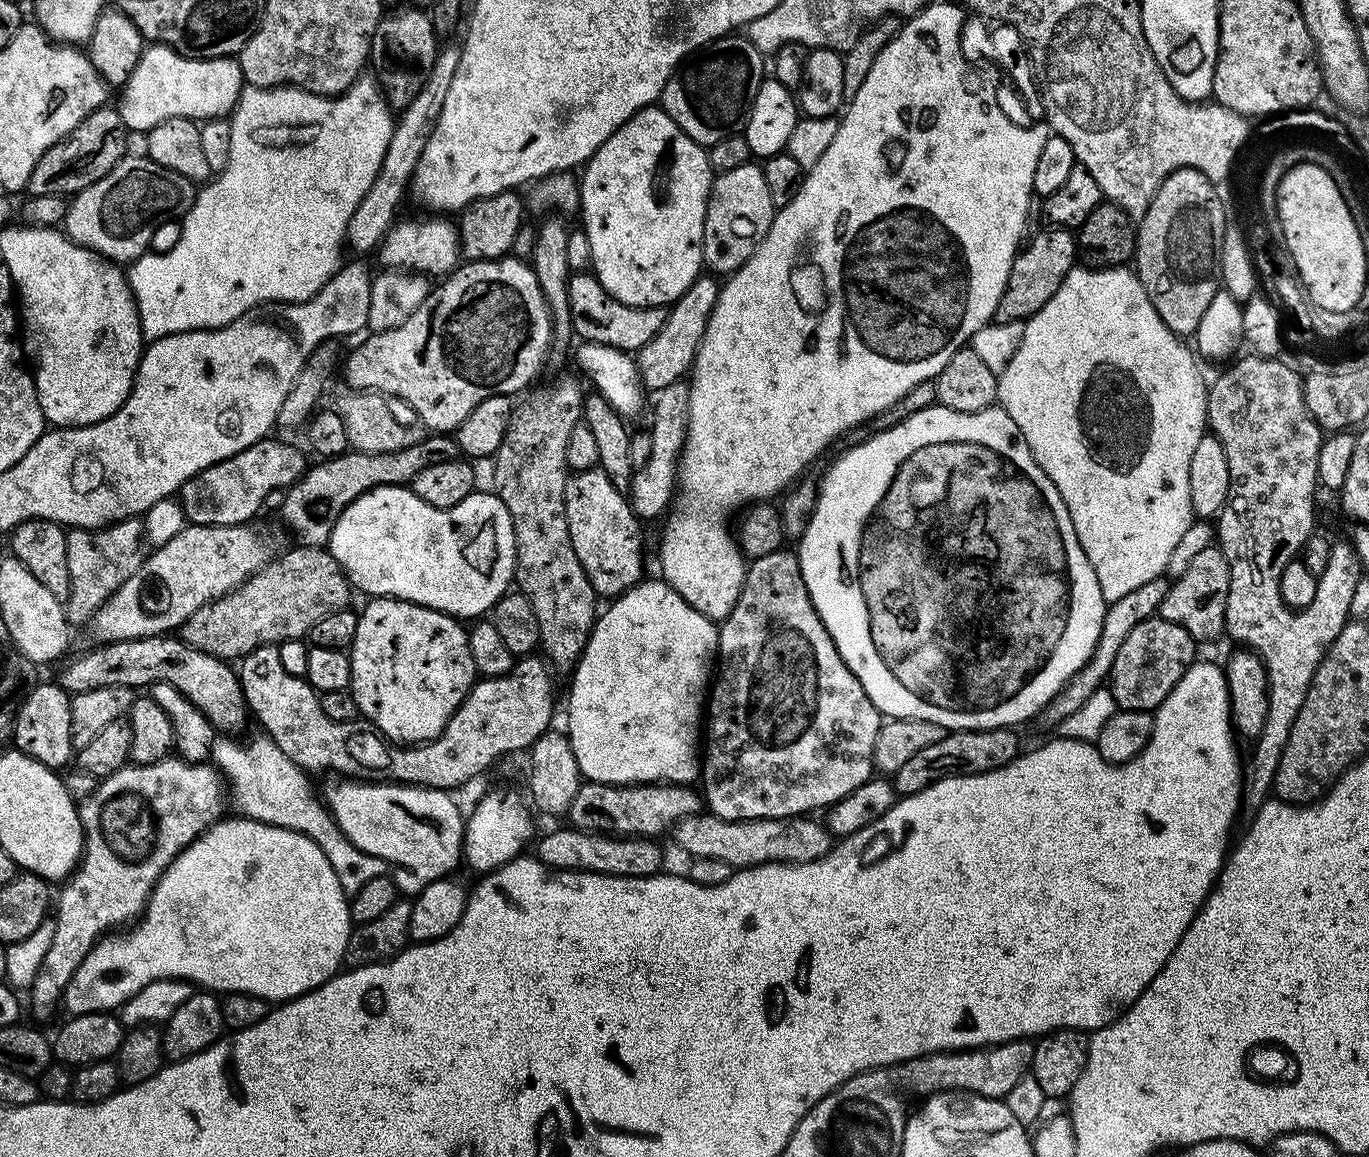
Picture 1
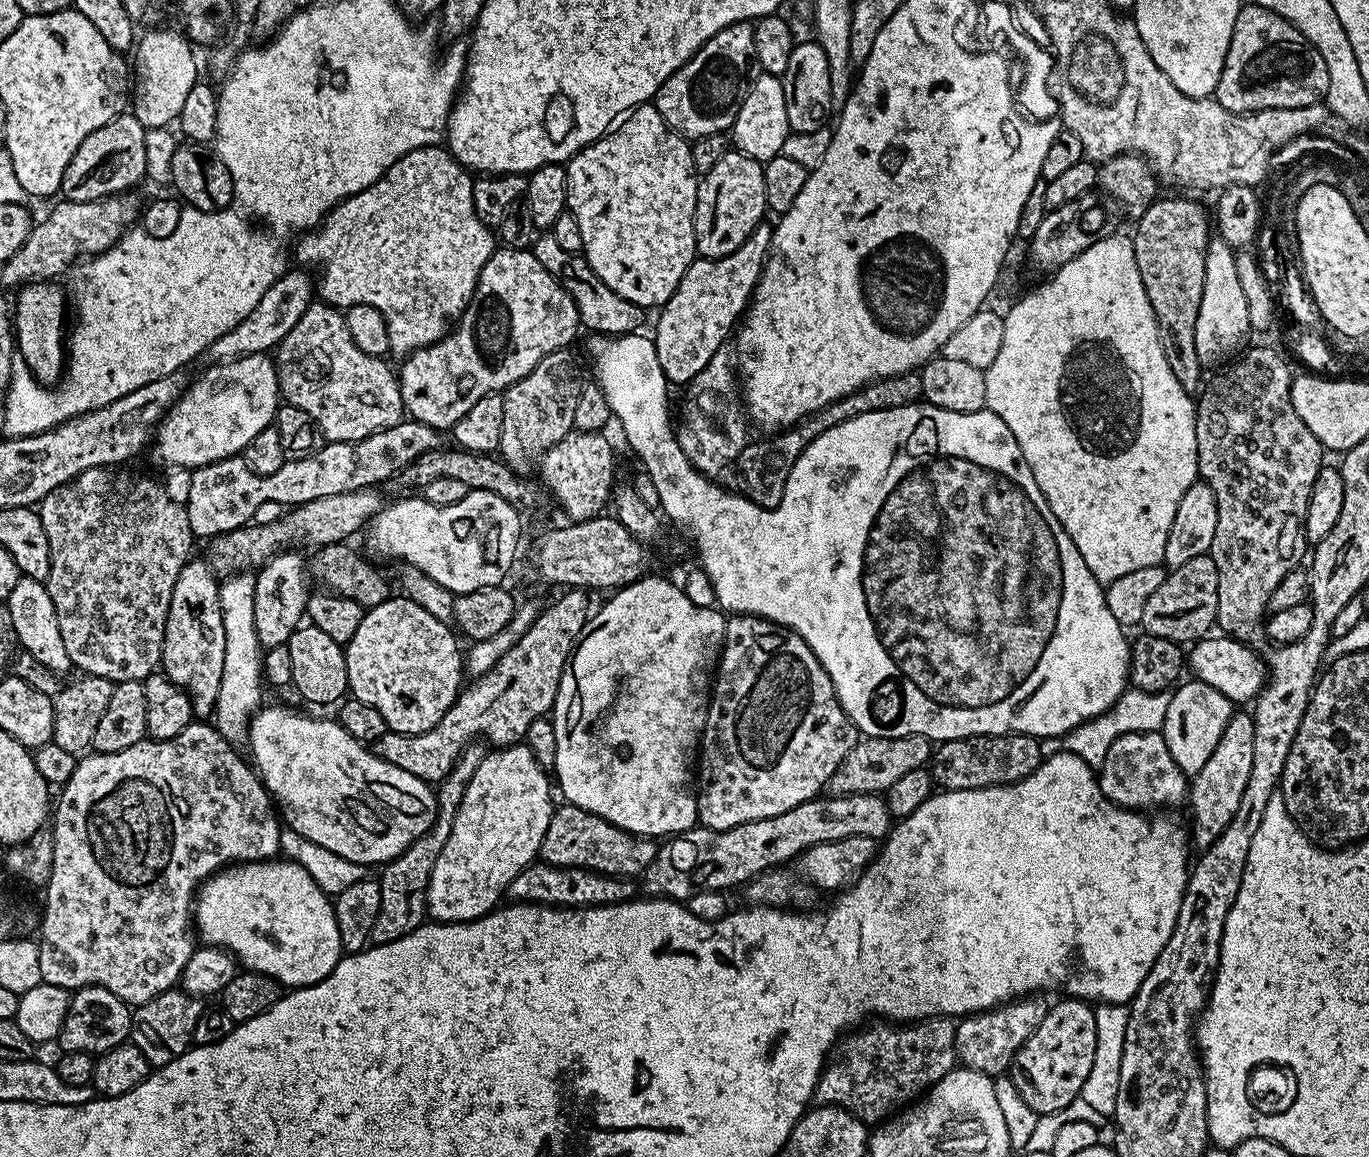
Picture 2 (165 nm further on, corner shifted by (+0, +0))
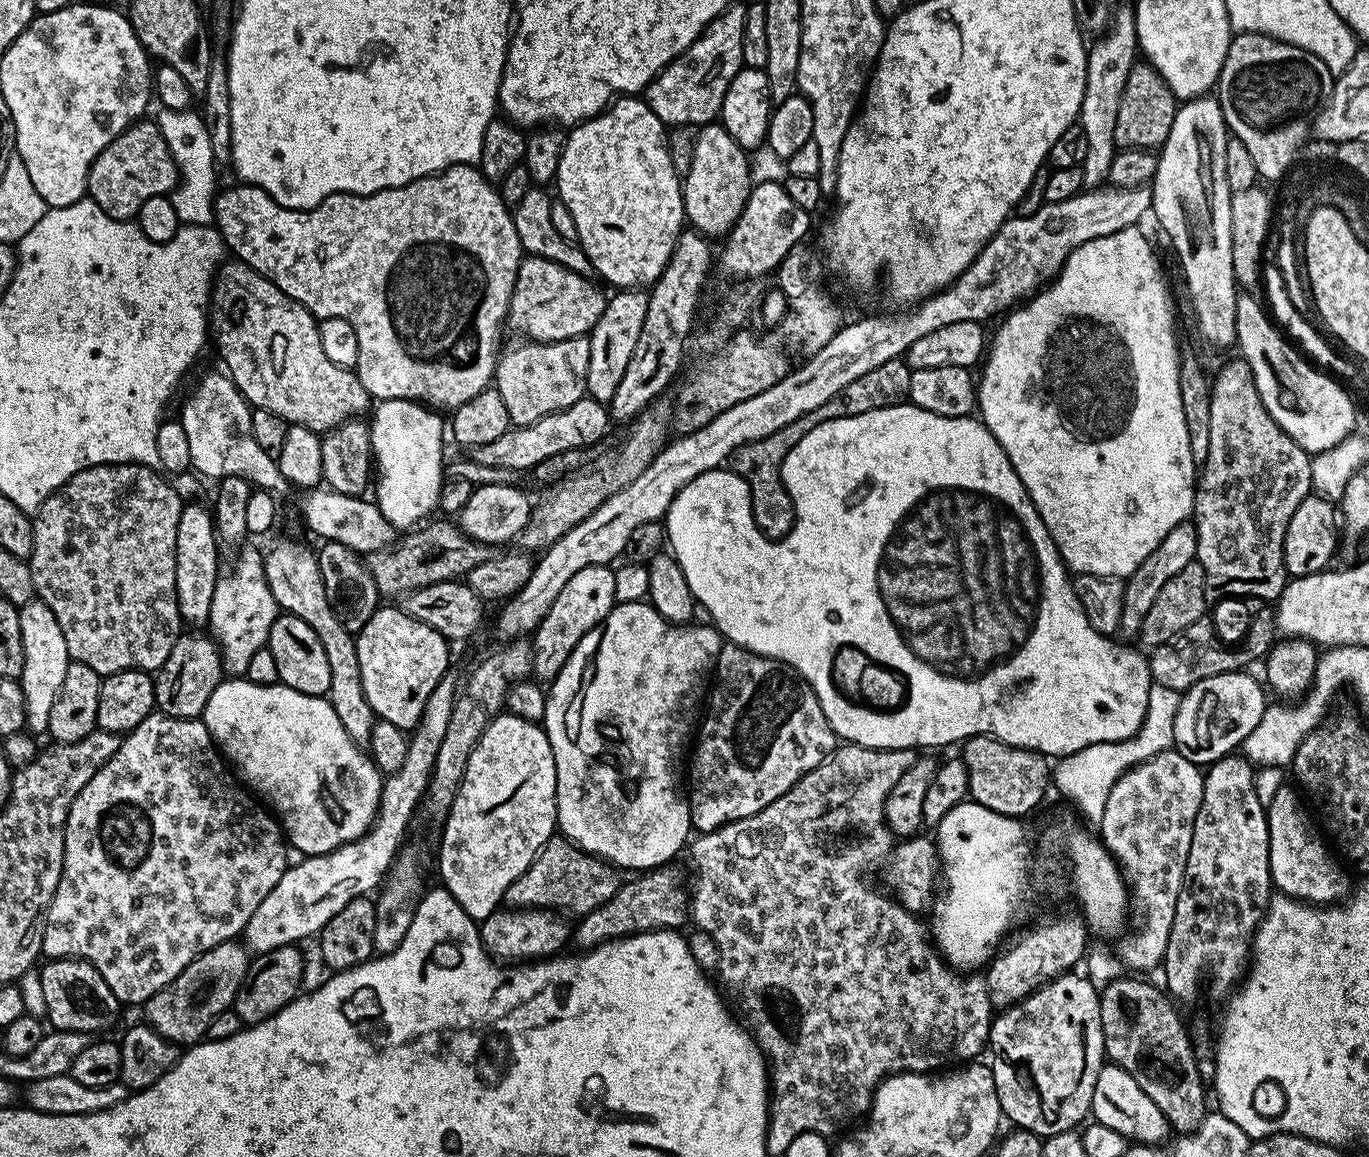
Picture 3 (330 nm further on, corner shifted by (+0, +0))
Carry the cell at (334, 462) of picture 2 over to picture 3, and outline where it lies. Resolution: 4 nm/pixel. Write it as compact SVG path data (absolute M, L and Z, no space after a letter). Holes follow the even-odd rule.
M585 398L574 402L574 406L550 414L533 424L509 428L508 432L495 442L486 442L486 446L471 449L470 456L482 466L518 470L524 474L529 471L528 468L550 459L551 456L572 452L583 444L598 443L607 434L608 424L610 425L609 409L594 399Z

